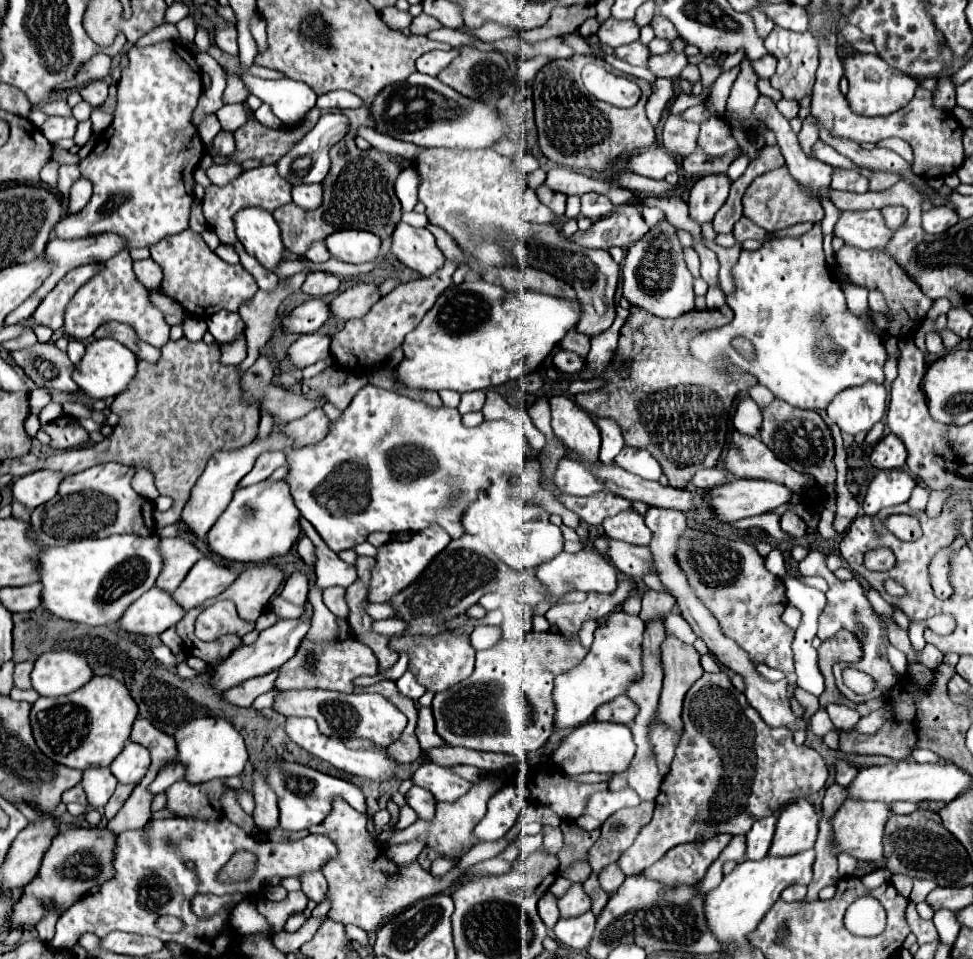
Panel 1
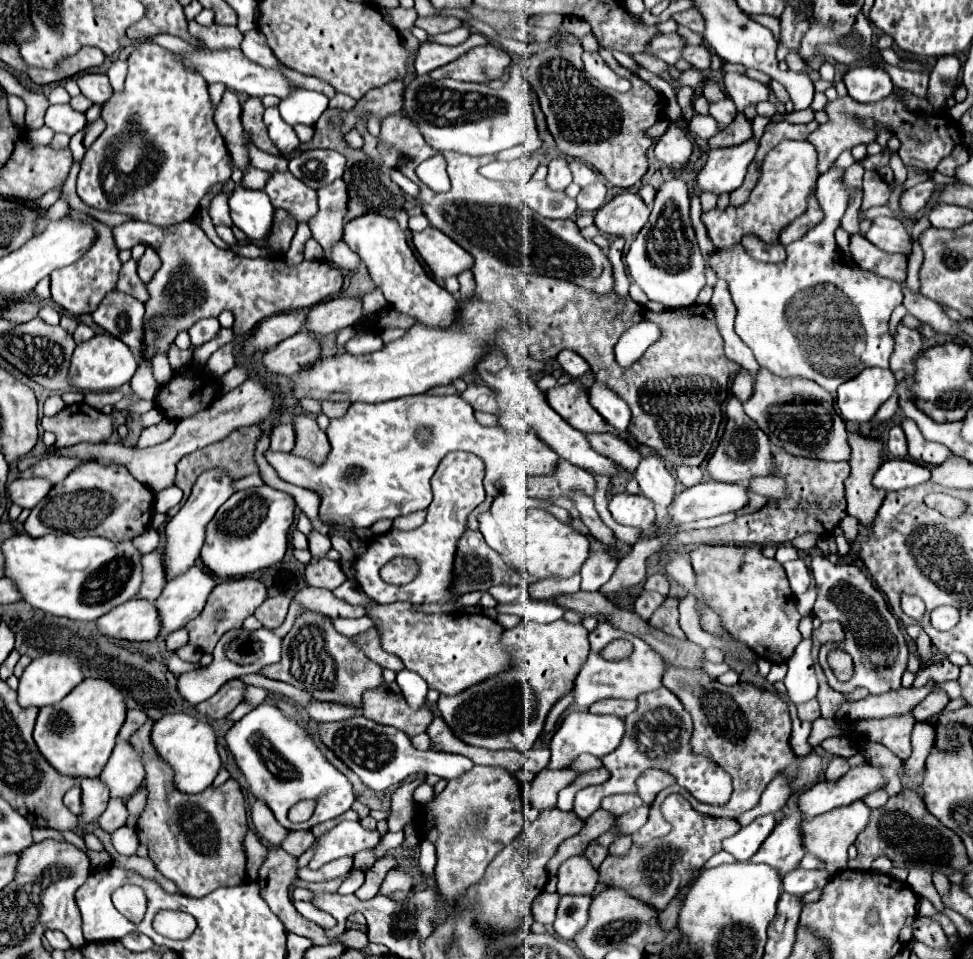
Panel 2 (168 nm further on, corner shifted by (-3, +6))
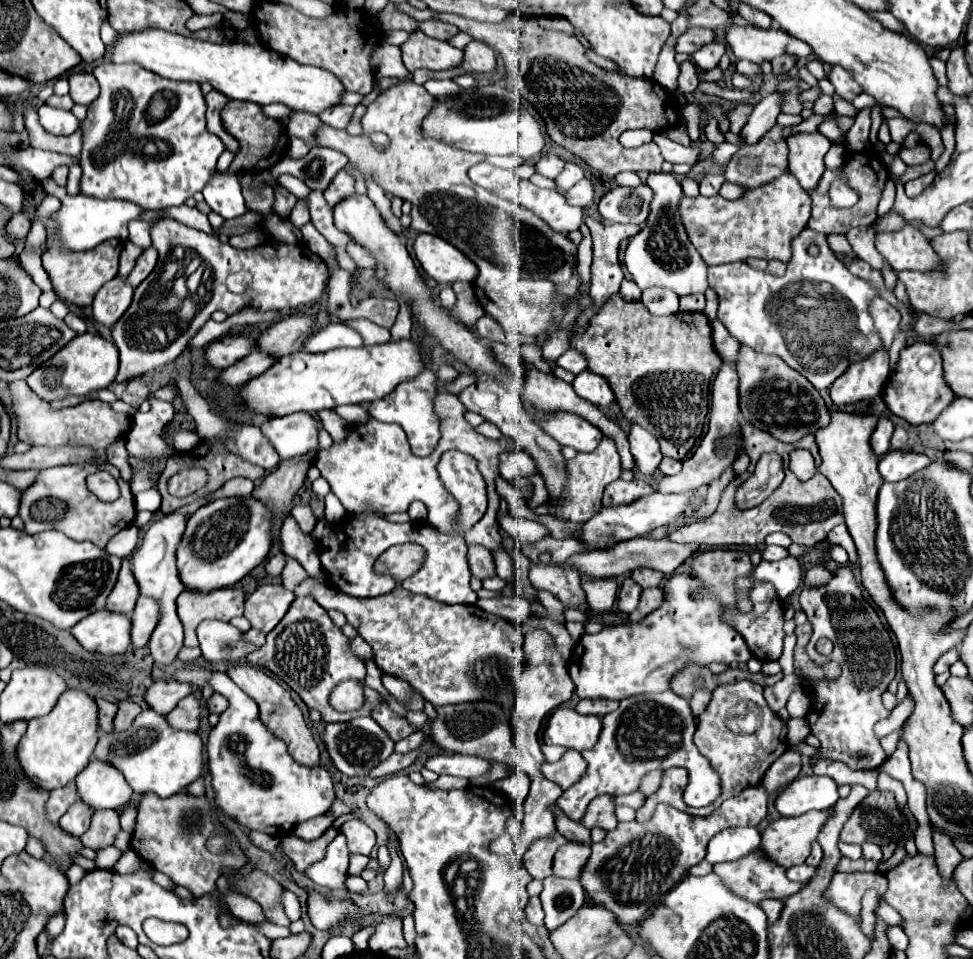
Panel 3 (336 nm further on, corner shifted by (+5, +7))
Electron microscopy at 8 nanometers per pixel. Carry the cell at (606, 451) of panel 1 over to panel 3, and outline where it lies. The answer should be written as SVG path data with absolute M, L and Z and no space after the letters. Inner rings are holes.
M584 371L584 373L576 375L572 385L582 399L588 399L590 403L594 403L598 407L610 407L614 403L614 393L602 375Z

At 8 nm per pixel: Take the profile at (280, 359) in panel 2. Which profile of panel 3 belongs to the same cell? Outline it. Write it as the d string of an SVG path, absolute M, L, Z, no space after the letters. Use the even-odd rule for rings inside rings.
M252 351L250 355L246 355L244 359L236 361L232 367L224 369L218 377L216 383L218 385L228 385L228 387L240 387L244 385L248 379L264 373L270 365L274 363L274 359L270 359L270 355L264 355L260 351Z

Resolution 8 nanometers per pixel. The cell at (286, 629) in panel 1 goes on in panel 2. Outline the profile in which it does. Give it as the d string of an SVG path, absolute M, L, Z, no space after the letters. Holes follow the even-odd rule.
M244 628L232 630L232 632L226 632L222 636L222 640L216 644L216 650L212 656L214 656L214 660L210 666L186 672L178 678L178 692L190 704L200 704L200 702L208 700L214 692L218 692L226 682L230 682L234 678L240 678L246 674L260 674L262 668L280 662L282 638L276 636L274 630L268 630L268 628L260 628L254 632L248 632Z

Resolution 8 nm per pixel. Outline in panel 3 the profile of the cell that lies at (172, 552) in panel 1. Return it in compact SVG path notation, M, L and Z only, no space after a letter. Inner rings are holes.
M124 559L122 567L120 567L120 573L118 573L118 579L116 579L116 585L106 599L106 609L114 611L114 613L128 615L128 613L132 613L132 607L134 607L136 599L138 599L136 583L132 579L128 559Z

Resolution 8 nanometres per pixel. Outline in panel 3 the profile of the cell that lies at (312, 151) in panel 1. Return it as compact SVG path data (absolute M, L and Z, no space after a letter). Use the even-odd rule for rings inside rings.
M312 147L308 155L298 161L284 157L278 165L270 169L270 173L274 179L288 173L288 175L302 179L310 189L324 191L334 179L334 175L346 165L348 165L348 157L344 153L326 149L326 147Z

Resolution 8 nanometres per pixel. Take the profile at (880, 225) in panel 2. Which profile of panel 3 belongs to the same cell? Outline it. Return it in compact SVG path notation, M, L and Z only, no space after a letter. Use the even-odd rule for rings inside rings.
M912 225L898 233L878 233L876 249L892 265L894 271L932 273L942 269L942 261L932 249L930 241Z

